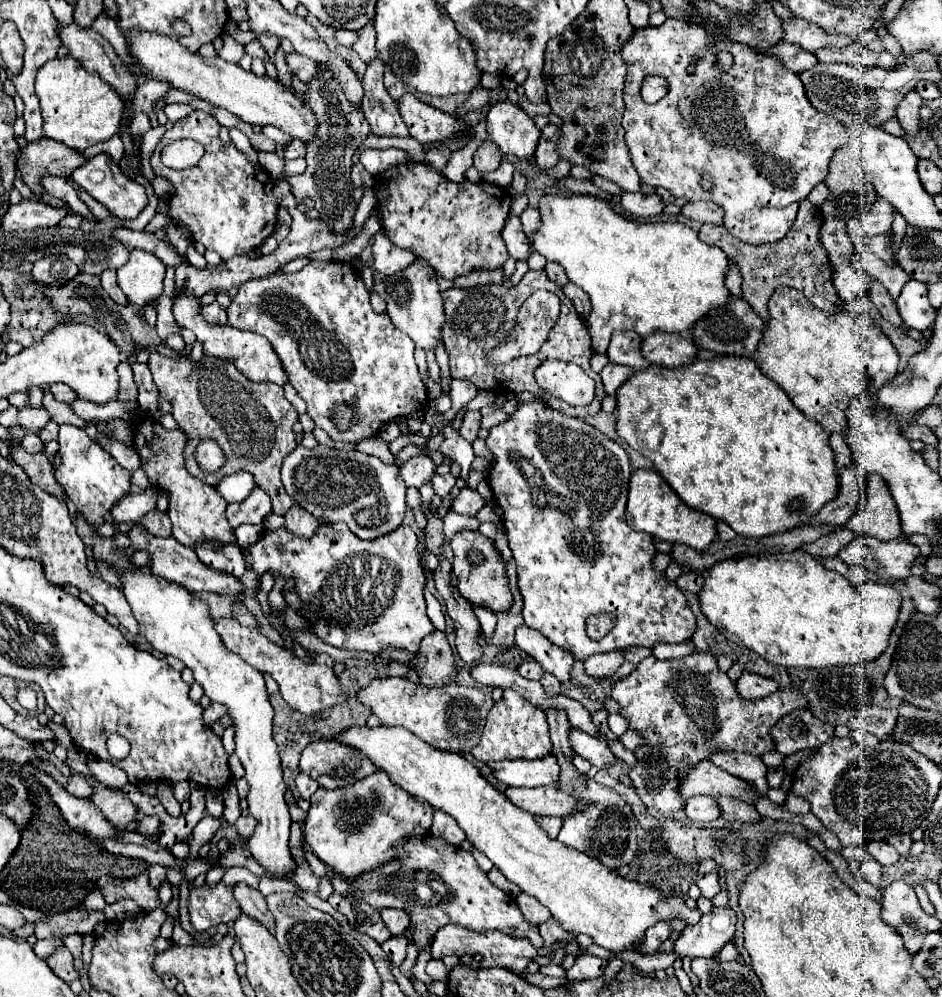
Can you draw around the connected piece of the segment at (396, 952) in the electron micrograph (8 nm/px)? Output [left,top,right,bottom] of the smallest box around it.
[381,924,415,968]

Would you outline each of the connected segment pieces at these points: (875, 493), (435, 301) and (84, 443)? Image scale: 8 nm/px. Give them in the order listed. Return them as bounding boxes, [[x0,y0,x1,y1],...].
[[847,474,903,542],[375,258,445,350],[55,424,131,528]]

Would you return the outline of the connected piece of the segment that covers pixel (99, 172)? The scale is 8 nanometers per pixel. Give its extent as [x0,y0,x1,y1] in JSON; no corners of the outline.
[73,152,149,220]

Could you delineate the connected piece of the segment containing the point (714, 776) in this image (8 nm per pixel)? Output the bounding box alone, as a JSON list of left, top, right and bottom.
[679,762,759,804]

